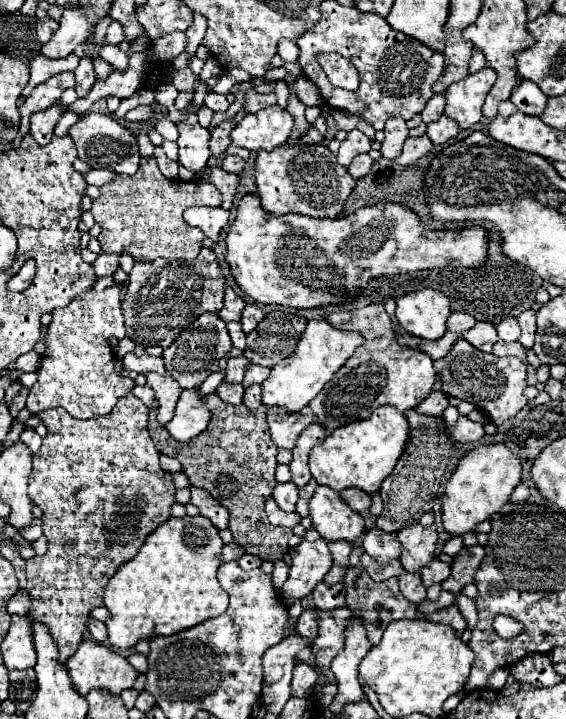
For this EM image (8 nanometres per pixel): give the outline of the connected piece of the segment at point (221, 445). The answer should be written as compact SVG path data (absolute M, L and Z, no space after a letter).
M218 394L204 396L204 404L212 412L210 424L190 442L180 444L174 440L166 440L166 430L158 422L148 424L150 438L154 440L158 452L182 462L184 474L188 476L192 486L204 488L230 510L230 530L236 544L244 546L246 552L256 554L262 560L284 560L284 554L290 548L288 538L292 536L292 529L268 524L264 512L264 500L276 486L274 472L278 466L278 446L274 444L266 422L268 408L264 406L258 410L250 410L244 408L244 404L228 406L220 400Z

